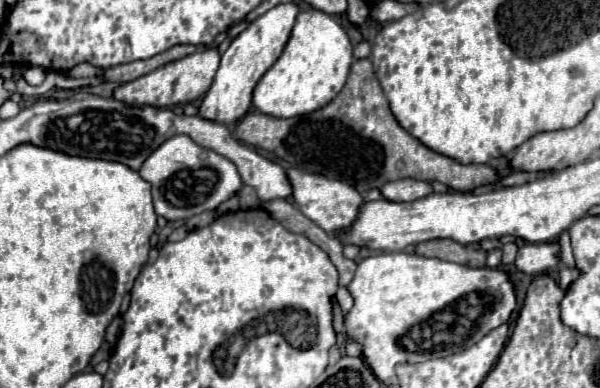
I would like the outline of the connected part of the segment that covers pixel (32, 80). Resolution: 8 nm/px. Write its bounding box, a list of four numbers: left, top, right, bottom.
[24,67,48,85]

